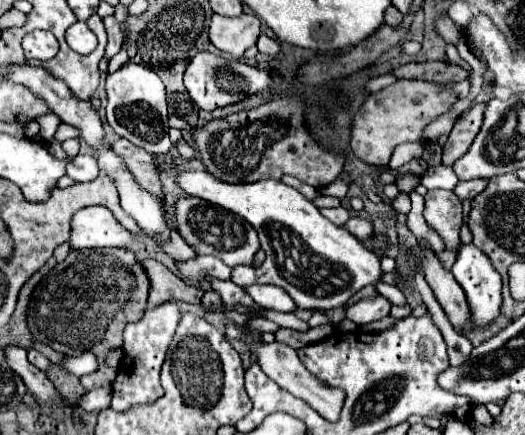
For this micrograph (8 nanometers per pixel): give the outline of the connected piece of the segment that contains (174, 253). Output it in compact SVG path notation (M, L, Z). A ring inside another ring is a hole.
M170 231L170 241L164 246L160 247L171 259L176 261L184 261L184 259L190 259L194 257L194 249L184 243L184 239L180 236L178 231Z

